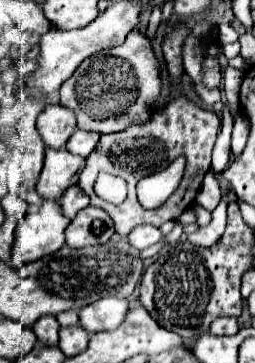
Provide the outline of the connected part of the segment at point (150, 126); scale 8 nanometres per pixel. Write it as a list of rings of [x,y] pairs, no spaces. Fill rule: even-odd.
[[[177,21],[177,23],[173,23],[169,27],[167,35],[163,37],[161,49],[163,49],[163,55],[165,55],[165,63],[167,63],[167,71],[169,71],[169,83],[171,83],[171,99],[169,99],[169,103],[157,107],[153,111],[153,115],[151,115],[151,121],[147,121],[143,125],[129,125],[127,129],[123,129],[119,133],[101,135],[97,147],[87,157],[85,169],[79,175],[79,187],[89,195],[91,205],[101,207],[111,215],[111,219],[115,221],[115,231],[119,235],[129,235],[141,223],[163,225],[169,219],[177,219],[185,209],[189,209],[195,203],[195,197],[197,197],[197,193],[201,189],[203,177],[211,169],[211,151],[213,151],[213,145],[215,145],[215,139],[217,139],[217,133],[219,133],[219,127],[221,127],[221,119],[217,117],[217,113],[195,105],[181,91],[181,75],[185,73],[185,69],[183,69],[183,43],[185,43],[185,39],[189,35],[191,35],[189,25],[185,21]],[[177,157],[187,159],[185,173],[183,173],[179,189],[159,209],[153,209],[153,211],[141,209],[139,201],[137,201],[137,193],[135,193],[137,181],[141,177],[145,177],[145,175],[151,175],[155,171],[165,169]],[[101,171],[111,173],[111,175],[119,175],[119,177],[123,177],[127,181],[129,193],[127,193],[127,199],[121,205],[105,203],[93,191],[95,179],[97,179],[97,175]]]

